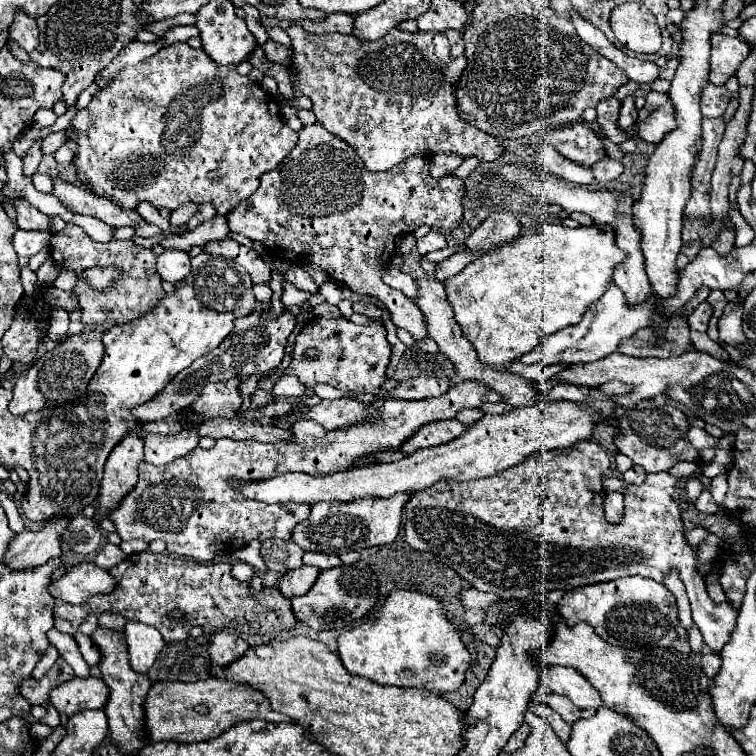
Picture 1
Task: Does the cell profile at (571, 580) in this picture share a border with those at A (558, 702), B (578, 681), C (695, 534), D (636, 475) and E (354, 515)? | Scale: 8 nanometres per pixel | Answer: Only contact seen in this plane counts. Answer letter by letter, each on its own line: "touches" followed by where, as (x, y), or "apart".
A: apart
B: apart
C: touches (688, 541)
D: touches (639, 483)
E: touches (405, 503)

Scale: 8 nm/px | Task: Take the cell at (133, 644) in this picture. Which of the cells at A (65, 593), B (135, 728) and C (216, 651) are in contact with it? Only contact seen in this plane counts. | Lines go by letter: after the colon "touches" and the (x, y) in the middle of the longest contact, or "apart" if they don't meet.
A: apart
B: touches (129, 656)
C: apart

